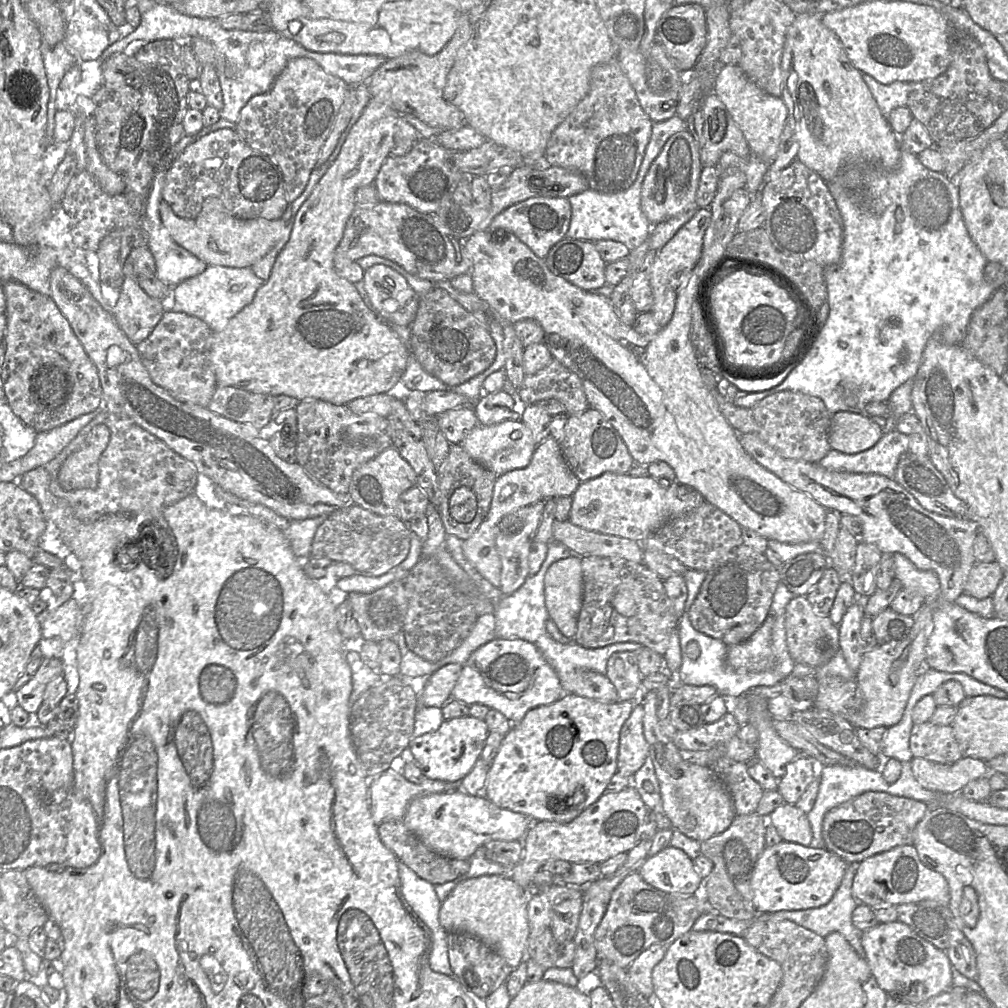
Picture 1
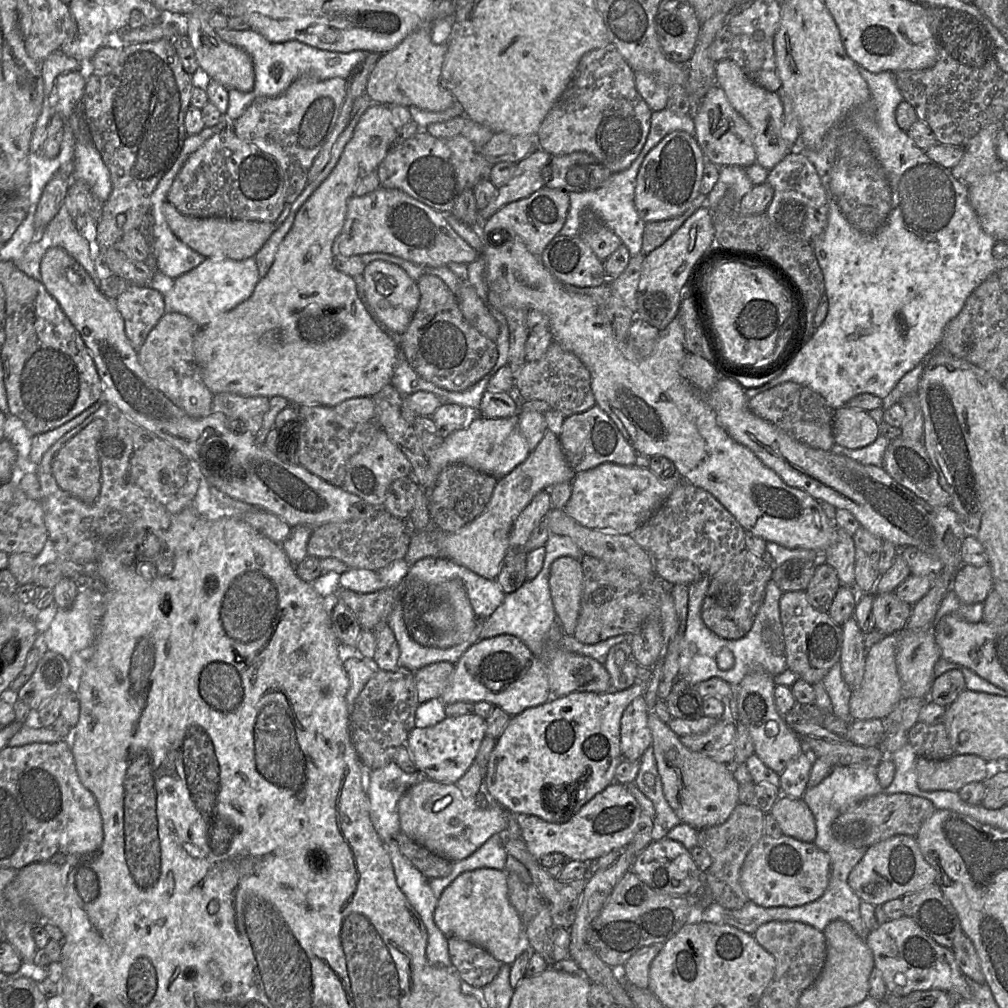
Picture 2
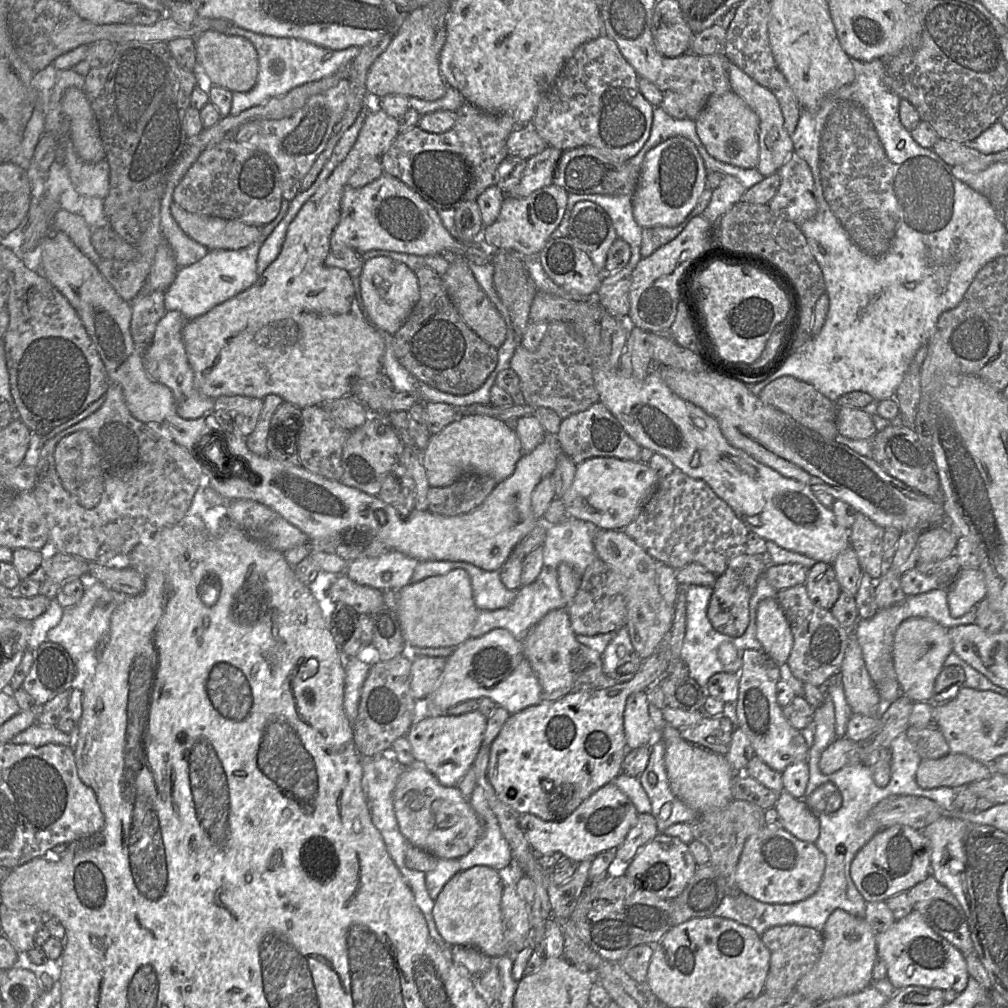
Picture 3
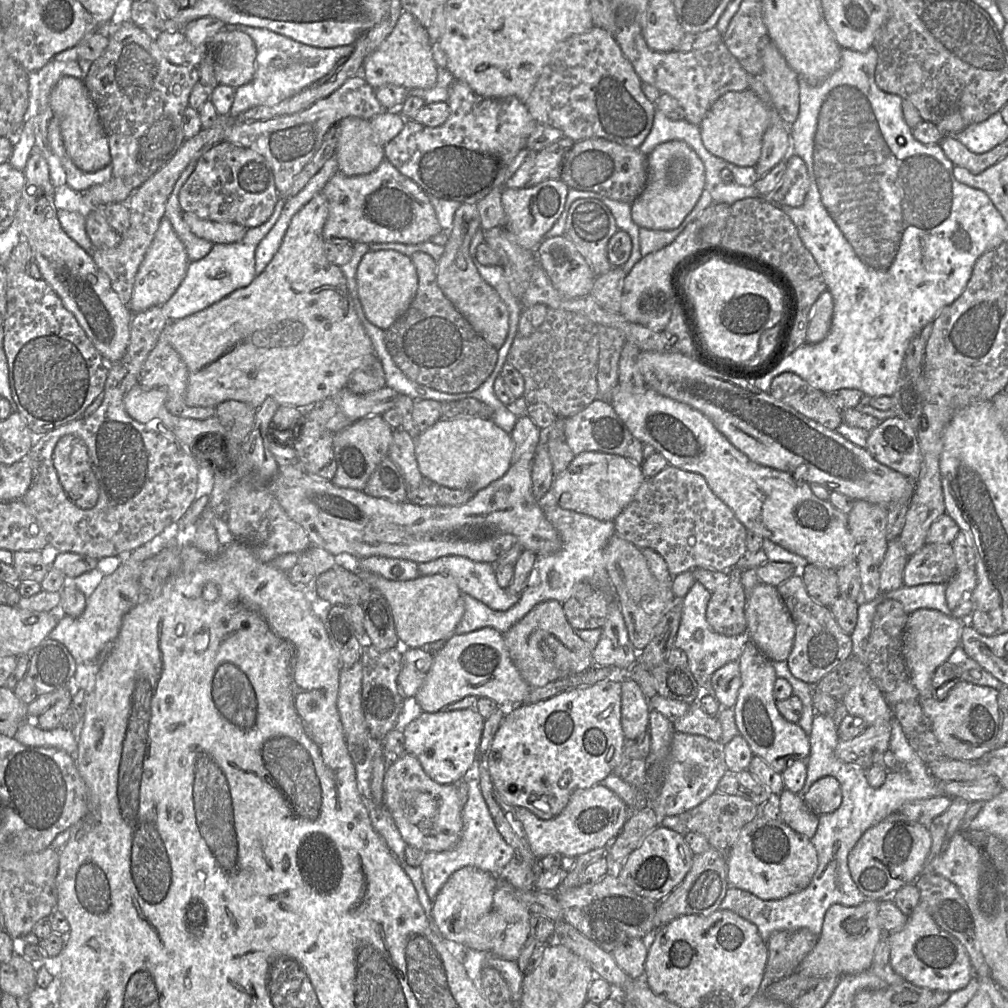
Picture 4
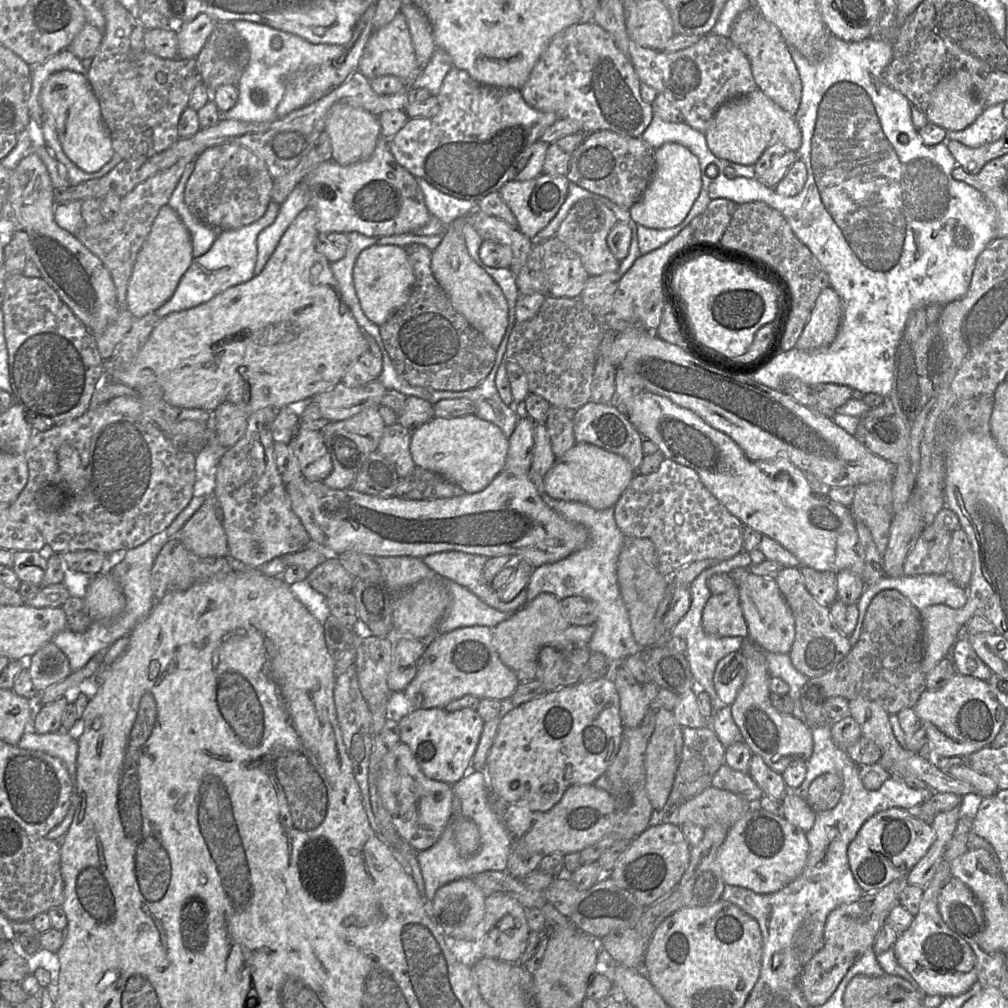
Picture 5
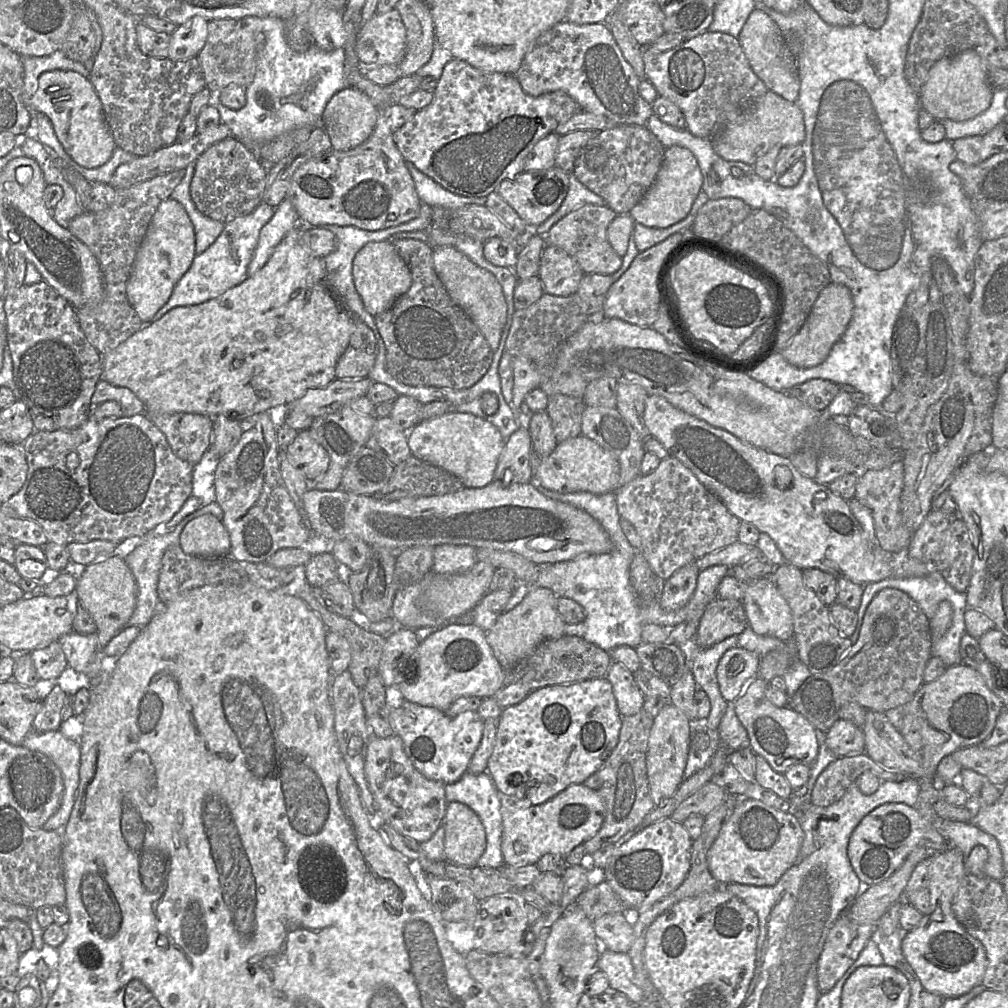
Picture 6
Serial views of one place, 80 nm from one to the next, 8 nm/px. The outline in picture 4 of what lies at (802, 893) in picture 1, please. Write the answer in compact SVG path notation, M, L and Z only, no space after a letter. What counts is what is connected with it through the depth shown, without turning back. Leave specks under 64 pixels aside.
M760 813L742 828L726 864L730 887L748 891L762 900L778 900L808 887L818 868L818 855L811 839Z

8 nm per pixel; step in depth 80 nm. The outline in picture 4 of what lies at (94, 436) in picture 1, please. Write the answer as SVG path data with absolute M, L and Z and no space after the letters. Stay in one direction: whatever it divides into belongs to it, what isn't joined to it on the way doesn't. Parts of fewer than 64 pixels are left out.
M75 436L61 438L54 448L53 465L70 501L80 509L93 508L99 488L84 442Z

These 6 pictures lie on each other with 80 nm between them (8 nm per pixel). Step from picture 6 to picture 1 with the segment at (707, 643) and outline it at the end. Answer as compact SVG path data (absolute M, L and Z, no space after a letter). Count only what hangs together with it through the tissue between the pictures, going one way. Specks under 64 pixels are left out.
M741 543L706 573L705 580L689 610L691 624L697 631L721 640L726 645L746 641L768 617L774 592L780 582L778 569L768 561L764 553L759 553Z

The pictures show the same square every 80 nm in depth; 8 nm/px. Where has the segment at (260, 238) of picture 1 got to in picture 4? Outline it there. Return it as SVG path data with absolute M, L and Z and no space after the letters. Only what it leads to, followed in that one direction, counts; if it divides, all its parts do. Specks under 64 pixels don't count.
M183 211L183 220L193 234L213 244L230 244L239 242L245 236L245 226L232 222L216 222L199 218L194 213Z

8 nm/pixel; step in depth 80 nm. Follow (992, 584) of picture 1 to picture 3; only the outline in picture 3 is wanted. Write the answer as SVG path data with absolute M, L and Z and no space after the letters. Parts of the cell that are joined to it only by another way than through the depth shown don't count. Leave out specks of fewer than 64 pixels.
M979 568L960 569L947 591L950 615L962 616L985 597L986 583L981 570Z

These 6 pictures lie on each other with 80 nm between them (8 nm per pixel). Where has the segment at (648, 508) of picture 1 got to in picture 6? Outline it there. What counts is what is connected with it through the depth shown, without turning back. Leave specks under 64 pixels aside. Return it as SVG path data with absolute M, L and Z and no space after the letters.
M580 434L557 443L554 451L543 459L534 454L533 478L546 489L559 493L590 492L600 495L618 489L619 464L608 450Z

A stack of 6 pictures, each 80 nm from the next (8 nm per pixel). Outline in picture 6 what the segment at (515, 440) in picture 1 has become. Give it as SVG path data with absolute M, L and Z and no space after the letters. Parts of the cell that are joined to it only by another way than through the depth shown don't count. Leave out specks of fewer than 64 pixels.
M448 412L416 424L407 434L411 454L456 476L464 487L482 488L494 478L505 441L490 422L471 413Z

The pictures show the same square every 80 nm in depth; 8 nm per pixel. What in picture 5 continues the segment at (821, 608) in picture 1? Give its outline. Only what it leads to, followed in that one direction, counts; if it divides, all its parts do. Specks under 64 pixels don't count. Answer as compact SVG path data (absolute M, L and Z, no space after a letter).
M803 565L799 570L806 589L818 602L829 606L837 599L836 573L818 571Z

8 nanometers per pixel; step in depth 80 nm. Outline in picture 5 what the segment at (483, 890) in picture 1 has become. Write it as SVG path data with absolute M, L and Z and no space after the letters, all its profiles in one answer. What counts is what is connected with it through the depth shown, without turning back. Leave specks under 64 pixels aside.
M471 878L440 887L432 901L434 920L444 936L472 939L485 913L485 895Z

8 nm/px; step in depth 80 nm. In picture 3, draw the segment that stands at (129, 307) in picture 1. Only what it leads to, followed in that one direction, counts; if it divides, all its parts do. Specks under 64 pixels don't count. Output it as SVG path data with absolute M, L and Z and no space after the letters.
M164 292L139 294L131 301L130 334L136 350L143 354L150 346L157 324L166 313Z

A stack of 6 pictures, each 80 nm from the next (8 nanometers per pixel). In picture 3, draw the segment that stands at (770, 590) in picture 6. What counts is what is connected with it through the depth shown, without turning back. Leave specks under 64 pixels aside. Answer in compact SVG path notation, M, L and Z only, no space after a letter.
M766 598L759 603L756 636L762 651L778 666L787 662L793 646L793 634L777 598Z

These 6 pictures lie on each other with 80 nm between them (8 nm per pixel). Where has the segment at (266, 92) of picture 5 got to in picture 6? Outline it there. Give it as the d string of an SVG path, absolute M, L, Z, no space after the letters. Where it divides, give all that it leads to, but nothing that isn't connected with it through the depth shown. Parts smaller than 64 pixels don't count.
M249 16L243 20L265 38L254 79L245 87L246 104L239 110L233 110L217 100L217 93L214 93L213 103L219 111L221 122L230 128L235 138L257 155L263 144L285 133L322 125L322 115L329 100L338 91L351 86L348 83L344 48L325 51L313 44L307 51L297 52L286 41L282 19Z

